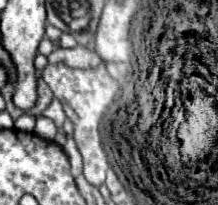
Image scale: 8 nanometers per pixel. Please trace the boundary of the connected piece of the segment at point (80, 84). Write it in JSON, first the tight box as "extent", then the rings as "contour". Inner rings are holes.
{"extent":[42,63,118,185],"contour":[[[48,63],[46,69],[42,71],[42,79],[50,85],[50,89],[54,91],[56,99],[60,99],[60,103],[66,109],[66,115],[70,117],[70,121],[76,125],[74,127],[74,139],[76,145],[84,157],[84,175],[92,185],[102,185],[106,179],[106,171],[110,169],[106,151],[102,147],[102,139],[100,139],[100,121],[104,117],[104,113],[108,111],[114,93],[118,89],[118,83],[108,75],[106,67],[100,65],[98,69],[70,69],[62,63],[52,65]]]}

